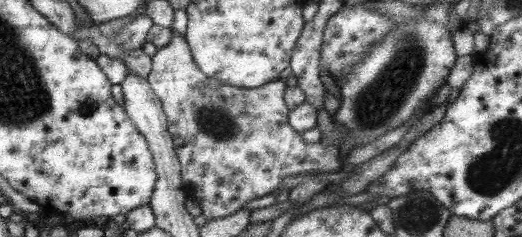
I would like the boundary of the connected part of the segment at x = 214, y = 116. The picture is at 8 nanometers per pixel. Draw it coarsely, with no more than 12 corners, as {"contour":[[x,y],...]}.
{"contour":[[172,30],[145,79],[206,221],[342,168],[284,82],[222,85]]}

